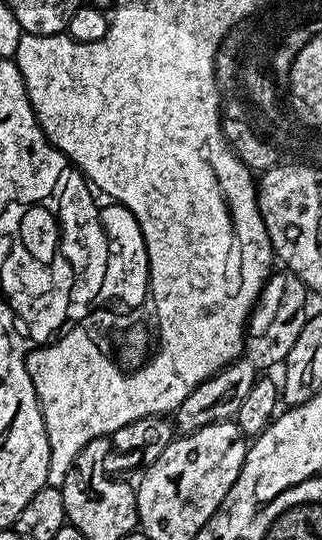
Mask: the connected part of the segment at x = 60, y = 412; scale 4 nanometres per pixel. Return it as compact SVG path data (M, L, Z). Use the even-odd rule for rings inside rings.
M71 335L71 339L63 339L59 347L39 351L39 355L28 351L25 358L29 381L33 381L45 433L49 437L47 482L50 486L62 488L69 465L73 465L77 453L81 453L89 441L111 437L122 426L129 425L129 401L135 393L145 389L145 385L137 385L135 377L123 379L123 375L119 375L119 371L115 371L115 367L91 347L91 343L87 343L84 335Z

